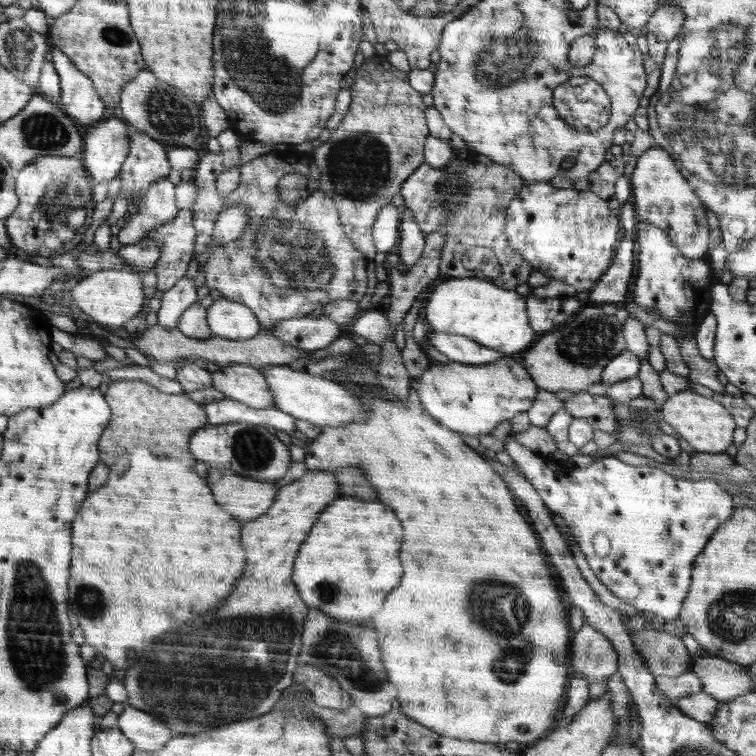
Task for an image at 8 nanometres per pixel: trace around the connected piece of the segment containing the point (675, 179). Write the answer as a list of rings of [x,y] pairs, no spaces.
[[[656,144],[637,158],[636,168],[629,179],[635,218],[651,222],[664,230],[671,243],[676,245],[686,258],[707,258],[710,247],[707,208],[678,170],[668,151]]]

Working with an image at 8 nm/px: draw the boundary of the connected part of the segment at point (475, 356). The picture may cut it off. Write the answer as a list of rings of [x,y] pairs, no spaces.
[[[431,331],[428,339],[436,350],[449,358],[450,362],[472,365],[492,364],[492,362],[506,357],[504,353],[479,345],[467,336]]]

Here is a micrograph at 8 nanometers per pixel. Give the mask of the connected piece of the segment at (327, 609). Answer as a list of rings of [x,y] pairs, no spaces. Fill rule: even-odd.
[[[342,498],[334,502],[334,506],[322,514],[322,522],[310,530],[310,538],[306,540],[306,546],[302,546],[302,554],[298,554],[294,582],[300,584],[298,590],[302,590],[301,598],[306,598],[310,607],[318,608],[334,619],[354,625],[370,624],[368,618],[376,616],[388,592],[400,584],[402,564],[398,554],[404,540],[402,534],[402,522],[380,502],[362,502],[362,506],[360,500],[354,498]]]

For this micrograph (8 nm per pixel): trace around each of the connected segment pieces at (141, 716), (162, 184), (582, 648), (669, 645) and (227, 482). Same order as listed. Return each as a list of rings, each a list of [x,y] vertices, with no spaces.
[[[126,706],[118,716],[118,727],[122,734],[133,742],[136,749],[143,751],[156,751],[164,748],[174,733],[157,716],[139,710],[137,707]]]
[[[168,179],[159,181],[148,190],[139,212],[132,215],[126,226],[120,230],[118,242],[124,246],[145,240],[146,235],[153,233],[158,226],[165,225],[166,221],[174,220],[177,214],[175,185]]]
[[[588,623],[574,633],[570,663],[571,670],[582,674],[589,684],[605,683],[618,671],[618,656],[613,643]]]
[[[647,627],[646,630],[632,631],[629,636],[645,659],[645,667],[655,676],[678,677],[693,668],[693,658],[679,635]]]
[[[212,467],[208,472],[208,482],[214,494],[218,494],[218,502],[230,510],[246,510],[234,512],[234,518],[242,518],[246,522],[262,516],[272,508],[280,492],[272,482],[257,481],[226,469],[214,470]]]

